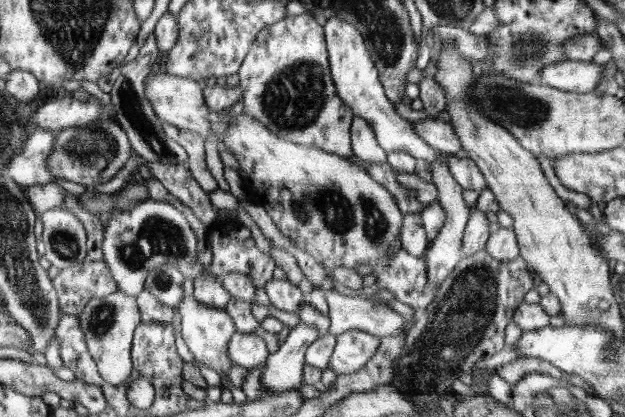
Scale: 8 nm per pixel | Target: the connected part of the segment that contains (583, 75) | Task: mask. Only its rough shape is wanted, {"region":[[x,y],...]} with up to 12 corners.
{"region":[[562,61],[538,73],[541,85],[595,92],[604,65]]}

